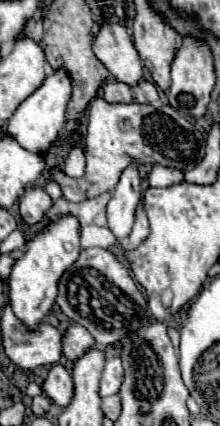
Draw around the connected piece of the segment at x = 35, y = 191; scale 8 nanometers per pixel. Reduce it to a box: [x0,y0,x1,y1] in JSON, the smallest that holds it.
[19,187,51,225]

